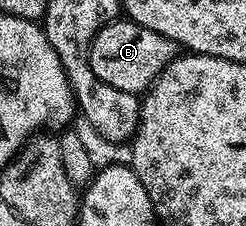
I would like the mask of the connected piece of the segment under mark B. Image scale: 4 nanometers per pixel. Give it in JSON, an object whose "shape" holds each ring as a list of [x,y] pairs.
{"shape":[[[115,20],[108,23],[100,32],[94,34],[94,39],[90,45],[90,67],[92,72],[104,84],[112,88],[120,88],[120,92],[141,95],[154,85],[154,81],[160,76],[160,72],[169,62],[173,62],[176,57],[176,43],[168,40],[166,36],[160,36],[158,32],[152,32],[140,24],[129,20]]]}

